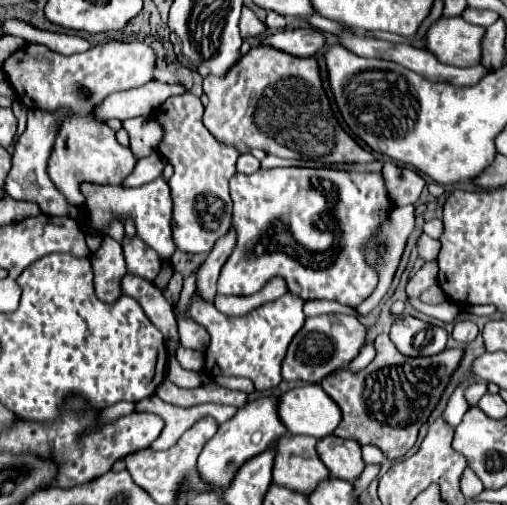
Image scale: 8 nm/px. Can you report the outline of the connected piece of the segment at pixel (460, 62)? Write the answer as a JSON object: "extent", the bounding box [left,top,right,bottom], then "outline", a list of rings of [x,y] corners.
{"extent":[424,17,484,67],"outline":[[[438,17],[436,23],[430,25],[424,37],[424,49],[432,53],[440,63],[456,65],[456,67],[474,67],[480,63],[480,41],[484,29],[472,23],[466,23],[462,17]]]}

